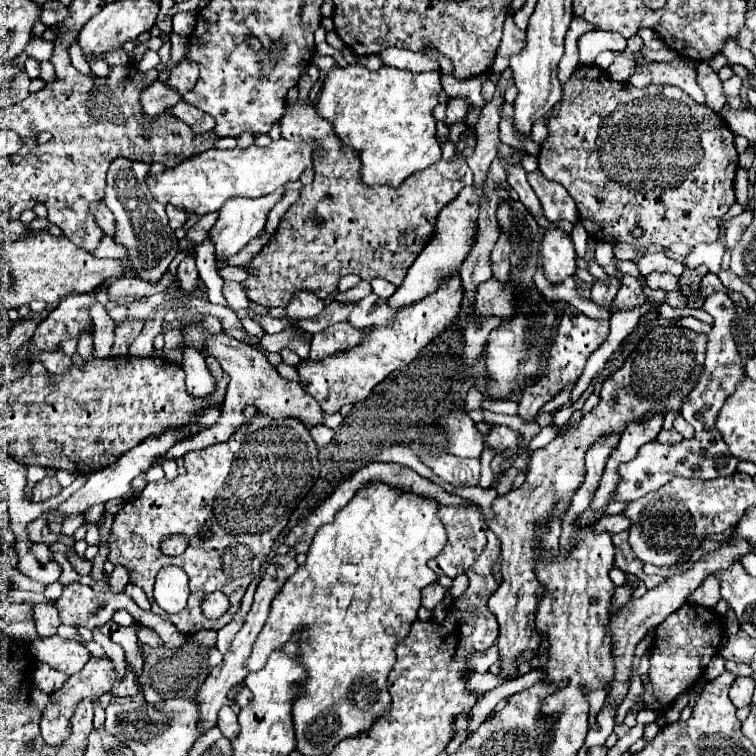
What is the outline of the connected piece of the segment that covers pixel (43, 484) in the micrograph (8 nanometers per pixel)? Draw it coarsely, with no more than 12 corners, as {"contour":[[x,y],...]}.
{"contour":[[43,478],[33,488],[33,500],[45,502],[61,494],[57,478]]}

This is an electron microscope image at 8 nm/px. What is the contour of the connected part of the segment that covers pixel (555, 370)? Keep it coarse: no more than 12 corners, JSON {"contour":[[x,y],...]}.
{"contour":[[577,308],[563,312],[549,362],[523,390],[519,416],[537,410],[577,382],[609,322]]}

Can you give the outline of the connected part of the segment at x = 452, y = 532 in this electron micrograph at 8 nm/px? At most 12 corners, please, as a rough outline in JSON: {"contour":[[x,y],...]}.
{"contour":[[441,506],[447,544],[431,562],[455,578],[483,552],[479,510]]}

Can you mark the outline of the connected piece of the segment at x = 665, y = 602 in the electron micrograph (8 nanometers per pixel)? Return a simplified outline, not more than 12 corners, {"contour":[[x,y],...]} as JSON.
{"contour":[[747,542],[703,556],[611,618],[611,706],[627,694],[637,642],[679,610],[715,570],[745,556]]}

